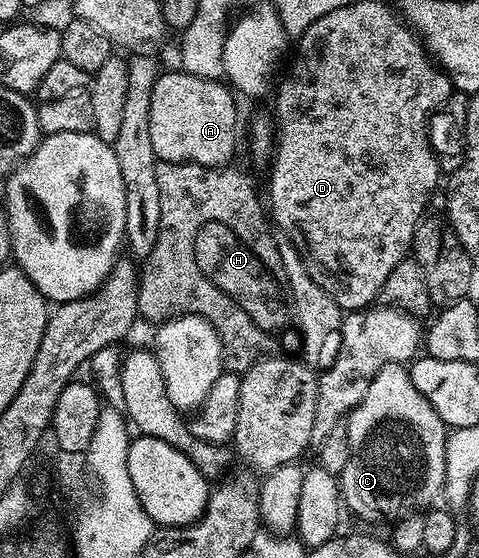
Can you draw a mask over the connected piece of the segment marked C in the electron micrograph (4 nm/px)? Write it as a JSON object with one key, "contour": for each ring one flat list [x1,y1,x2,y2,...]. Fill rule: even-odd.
{"contour":[[386,365,381,367,381,371,377,371,377,375,369,383,369,391,365,391,361,403,357,403,357,407,347,414,345,424,349,439,349,459,345,459,345,471,337,474,337,480,339,482,339,495,346,512,348,509,353,516,360,517,363,521,398,523,436,504,435,496,437,499,442,494,443,485,446,483,446,445,449,429,443,424,441,415,437,415,437,411,433,411,429,399,425,399,425,395,421,395,421,391,417,391,417,387,413,387,411,374,403,365]]}

